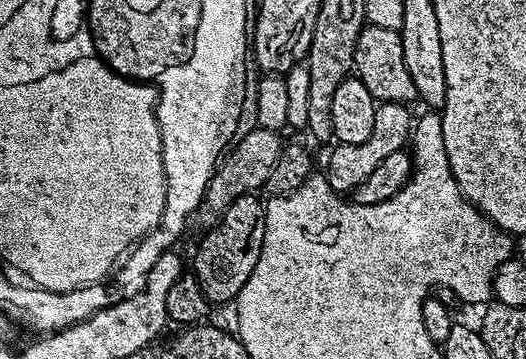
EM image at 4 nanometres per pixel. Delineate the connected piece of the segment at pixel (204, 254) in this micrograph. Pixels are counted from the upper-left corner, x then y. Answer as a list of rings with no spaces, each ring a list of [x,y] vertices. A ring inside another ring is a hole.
[[[257,194],[236,197],[236,201],[228,205],[217,223],[207,230],[210,232],[203,237],[202,244],[194,255],[192,273],[200,283],[200,289],[204,289],[206,299],[211,305],[233,304],[240,289],[248,285],[248,277],[252,277],[252,269],[256,269],[256,261],[260,261],[264,245],[266,204],[258,198]]]

